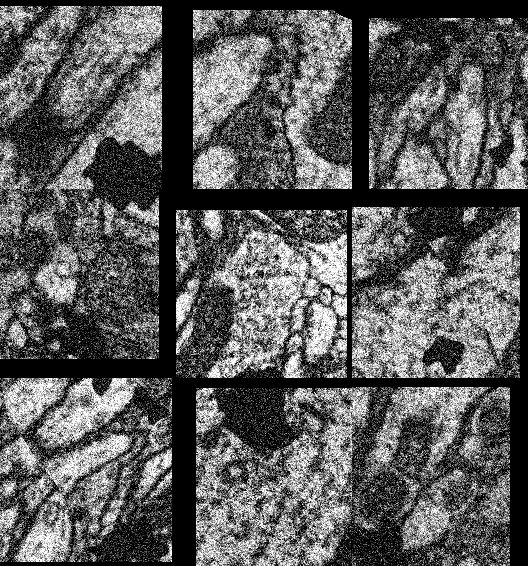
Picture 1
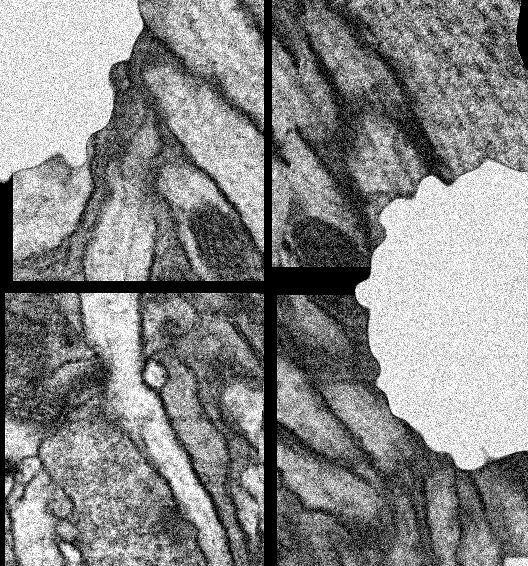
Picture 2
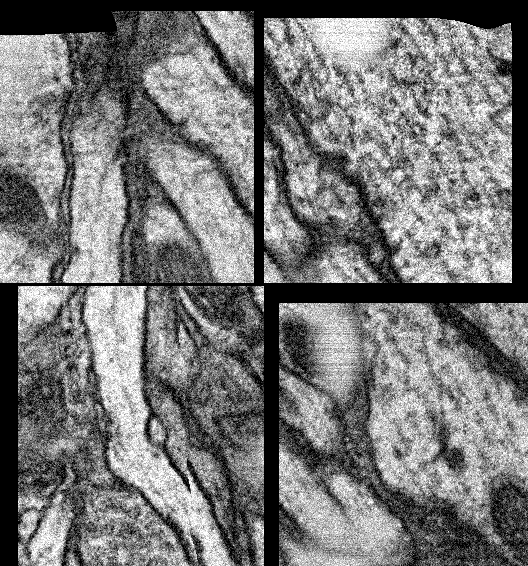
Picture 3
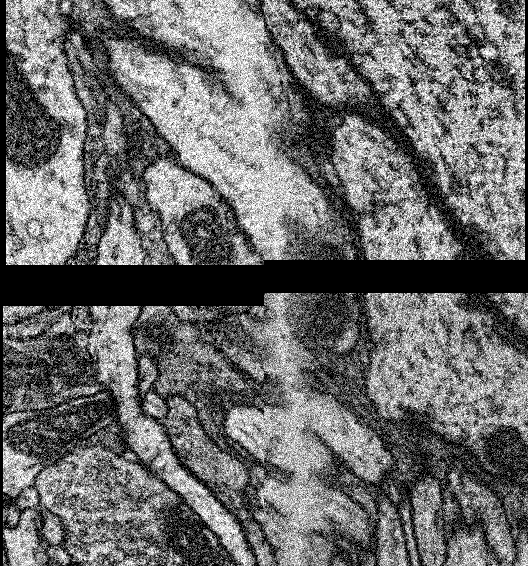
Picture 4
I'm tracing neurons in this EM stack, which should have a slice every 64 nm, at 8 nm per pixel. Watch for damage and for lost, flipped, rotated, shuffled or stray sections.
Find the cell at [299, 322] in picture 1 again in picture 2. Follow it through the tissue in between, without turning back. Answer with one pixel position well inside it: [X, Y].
[62, 508]

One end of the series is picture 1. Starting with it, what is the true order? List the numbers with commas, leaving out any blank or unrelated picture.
1, 4, 2, 3

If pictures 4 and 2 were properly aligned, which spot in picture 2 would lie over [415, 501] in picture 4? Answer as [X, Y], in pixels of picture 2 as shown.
[426, 476]

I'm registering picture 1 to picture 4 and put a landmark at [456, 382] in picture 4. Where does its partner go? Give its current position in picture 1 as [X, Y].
[394, 355]

